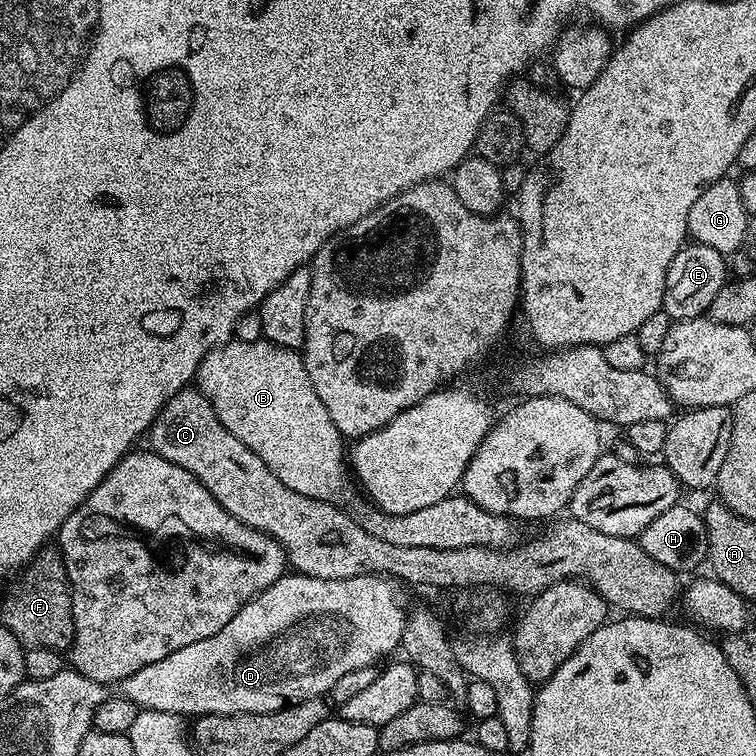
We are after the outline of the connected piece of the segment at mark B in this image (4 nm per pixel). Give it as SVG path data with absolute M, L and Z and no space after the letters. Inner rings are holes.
M233 338L226 344L211 348L204 355L196 372L195 383L210 402L210 406L214 406L218 422L222 422L222 426L226 426L226 430L230 430L230 434L234 434L238 442L254 450L254 454L258 454L258 458L266 462L266 466L275 474L278 482L282 482L282 486L290 486L290 490L306 494L306 498L345 509L358 522L358 526L366 530L366 534L374 534L374 538L382 538L382 542L390 542L394 546L434 546L436 550L458 550L462 546L508 548L517 543L518 524L515 519L491 512L489 508L482 508L463 494L447 496L442 502L434 502L434 506L422 506L422 510L414 510L401 516L392 516L389 512L382 511L371 499L361 495L350 475L345 437L340 435L338 426L334 426L330 410L322 406L322 398L318 398L318 390L314 390L314 382L310 382L310 374L306 374L304 358L299 351L271 344L263 338Z

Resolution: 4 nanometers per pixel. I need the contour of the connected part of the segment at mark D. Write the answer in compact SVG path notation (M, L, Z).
M285 574L274 582L262 594L258 594L218 634L210 634L210 638L202 638L202 642L190 642L190 646L182 646L182 650L174 650L174 654L166 654L162 662L150 662L150 666L144 666L130 678L121 680L118 685L119 695L123 699L134 702L137 708L149 712L169 712L175 716L185 718L199 718L201 716L225 716L226 714L238 714L239 712L277 712L286 707L287 704L297 704L303 700L309 700L315 696L324 696L331 693L334 682L350 674L350 670L359 668L371 668L379 665L383 656L388 656L392 651L400 648L400 640L404 634L404 621L406 619L406 608L400 605L400 596L396 593L397 585L391 579L379 576L355 576L345 580L327 580L326 578L310 578L299 574Z

